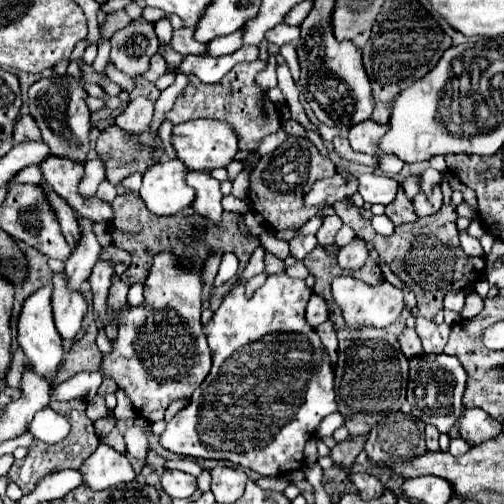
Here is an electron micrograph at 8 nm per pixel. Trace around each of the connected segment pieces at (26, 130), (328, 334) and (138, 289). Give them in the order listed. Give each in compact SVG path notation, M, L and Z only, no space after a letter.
M20 116L14 124L14 142L28 142L28 140L40 140L40 130L32 116Z
M326 320L320 328L316 328L316 334L320 336L320 340L322 340L322 344L330 356L330 364L334 366L338 360L338 340L336 340L336 332L334 332L332 324Z
M135 283L130 286L127 301L132 306L138 306L144 301L143 286L140 283Z

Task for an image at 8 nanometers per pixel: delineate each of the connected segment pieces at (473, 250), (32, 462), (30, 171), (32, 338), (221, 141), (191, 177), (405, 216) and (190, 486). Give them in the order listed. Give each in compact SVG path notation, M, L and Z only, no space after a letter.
M464 232L464 240L462 240L462 250L466 254L472 254L472 256L484 256L478 238L470 238L466 232Z
M76 400L76 402L68 402L68 404L64 404L64 406L68 406L68 408L58 408L58 410L60 410L60 412L68 412L68 416L70 416L72 410L76 410L76 412L80 414L80 418L70 418L70 422L72 422L70 434L68 434L62 442L52 444L52 446L50 446L50 444L44 444L44 442L40 442L40 440L36 440L36 442L28 448L28 456L22 458L22 460L14 460L14 464L12 464L10 472L8 472L10 482L18 484L24 494L30 494L30 492L36 488L36 484L38 484L44 476L48 476L48 474L52 474L52 472L60 472L60 470L64 470L64 468L78 468L78 464L82 464L82 460L86 460L86 456L90 456L90 454L94 452L94 448L98 446L98 442L100 442L100 440L98 440L98 434L94 432L94 422L88 420L86 414L84 414L86 402Z
M28 166L26 172L20 172L12 180L12 184L16 184L16 182L40 182L40 180L42 180L42 170L38 166Z
M44 286L38 292L34 292L24 302L22 312L20 312L20 320L18 320L18 344L24 350L30 368L34 368L34 372L38 372L38 376L42 376L42 378L50 378L52 374L56 374L56 370L62 362L62 356L64 356L62 338L56 332L56 326L52 320L50 296L52 296L52 286Z
M190 120L174 126L172 134L172 144L176 148L178 160L182 160L190 170L210 172L214 168L226 168L238 152L238 138L234 136L234 128L218 120Z
M188 172L186 182L196 190L196 200L194 200L194 210L208 218L214 220L216 224L222 222L222 192L220 192L220 182L214 180L210 174L204 172Z
M400 188L400 192L398 192L396 200L386 206L386 216L394 222L394 226L400 226L400 224L404 224L404 222L414 222L414 220L418 220L418 216L414 214L414 208L412 208L412 202L404 196L402 188Z
M168 468L162 478L162 488L168 496L172 498L190 498L196 490L198 490L198 484L196 484L196 478L182 472L182 470L174 470L174 468Z

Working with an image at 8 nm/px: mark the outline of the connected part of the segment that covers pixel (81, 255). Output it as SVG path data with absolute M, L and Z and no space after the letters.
M78 216L80 226L82 226L82 240L78 244L78 248L74 248L74 252L70 254L70 258L66 260L66 282L70 290L80 290L80 284L84 280L88 280L92 266L98 260L100 254L100 244L92 234L92 220Z

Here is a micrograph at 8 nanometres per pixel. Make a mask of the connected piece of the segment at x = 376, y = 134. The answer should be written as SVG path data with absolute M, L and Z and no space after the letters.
M366 120L366 122L354 124L354 128L350 128L348 140L356 152L376 154L378 152L378 140L386 132L388 132L388 124L378 124L374 120Z

